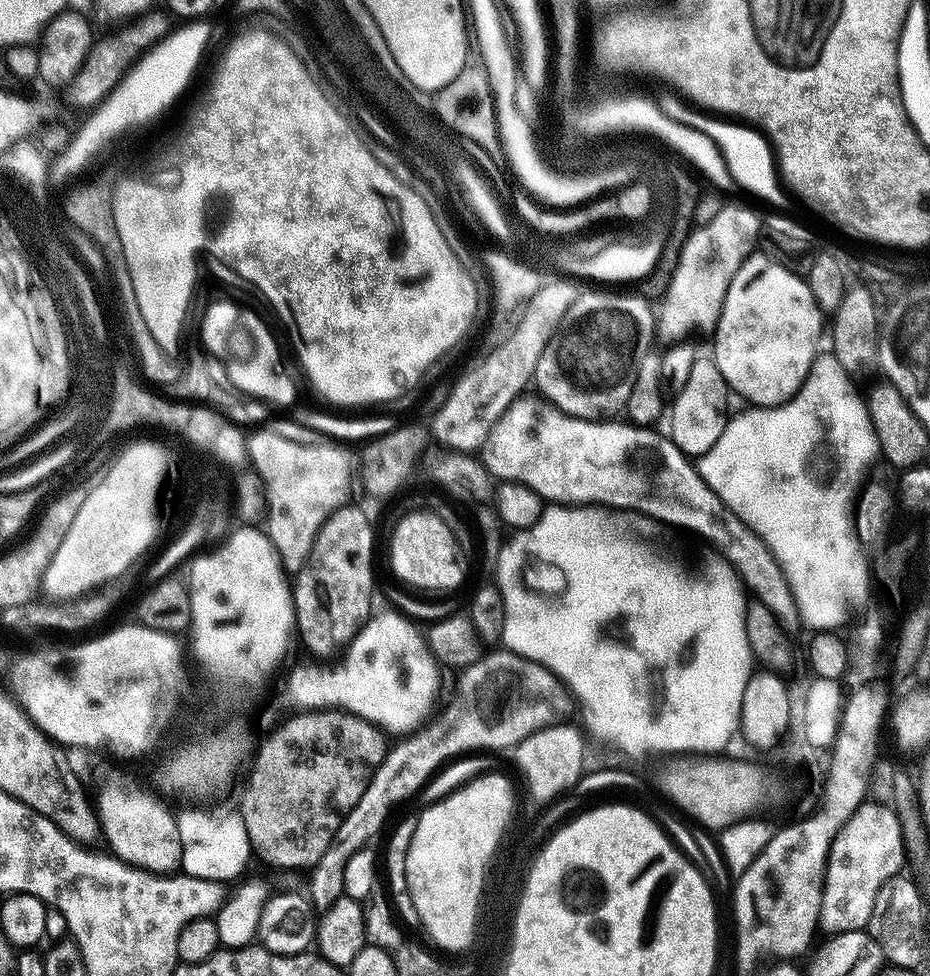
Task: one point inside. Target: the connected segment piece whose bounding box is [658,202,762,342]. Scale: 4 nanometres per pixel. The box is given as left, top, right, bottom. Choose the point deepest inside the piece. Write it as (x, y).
(715, 251)

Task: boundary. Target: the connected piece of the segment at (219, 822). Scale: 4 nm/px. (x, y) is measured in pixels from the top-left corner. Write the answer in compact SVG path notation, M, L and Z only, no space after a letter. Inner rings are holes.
M188 810L177 815L179 822L179 840L182 842L183 858L181 869L188 876L206 878L223 884L238 877L252 858L252 847L246 826L238 814L222 816L210 812Z

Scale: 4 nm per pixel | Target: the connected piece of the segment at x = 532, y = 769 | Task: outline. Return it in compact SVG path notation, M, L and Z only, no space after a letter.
M561 722L553 724L550 728L544 728L541 732L530 734L517 744L514 749L516 764L520 767L520 772L524 775L524 780L528 783L528 792L536 800L552 800L563 797L577 782L580 781L584 768L584 740L580 737L580 732L576 728L571 728L571 723Z

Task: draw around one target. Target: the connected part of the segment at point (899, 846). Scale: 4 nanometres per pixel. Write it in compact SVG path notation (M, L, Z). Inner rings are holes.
M864 802L842 826L829 846L821 890L819 927L825 933L867 929L874 898L892 876L901 875L906 864L904 839L895 811L884 804Z

